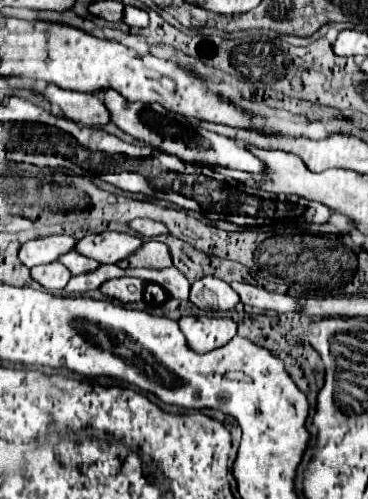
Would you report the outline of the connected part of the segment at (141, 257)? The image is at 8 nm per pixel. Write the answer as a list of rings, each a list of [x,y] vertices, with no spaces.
[[[150,240],[150,242],[144,242],[144,246],[138,252],[134,252],[130,258],[124,258],[122,262],[118,262],[118,266],[164,270],[164,268],[172,266],[172,258],[170,258],[170,252],[166,250],[164,244]]]

